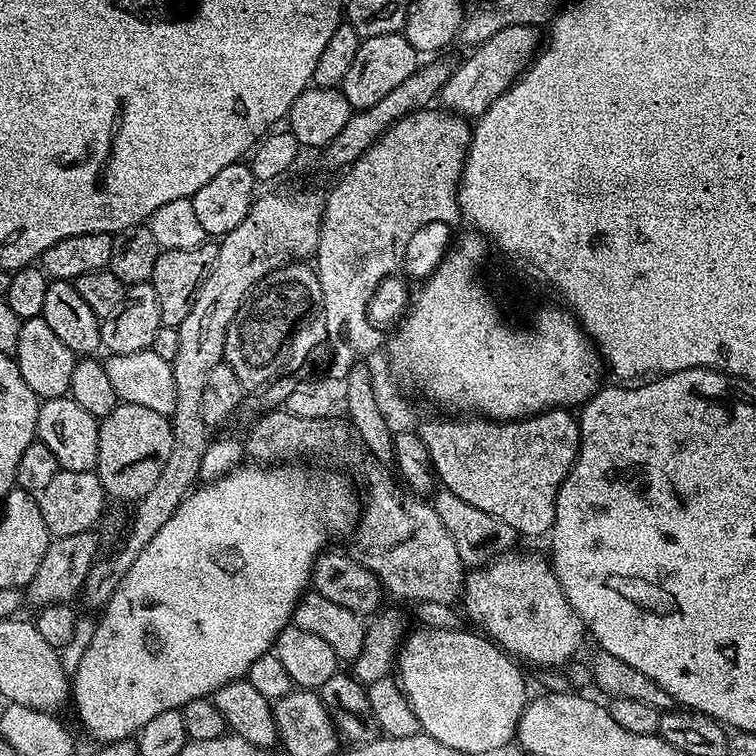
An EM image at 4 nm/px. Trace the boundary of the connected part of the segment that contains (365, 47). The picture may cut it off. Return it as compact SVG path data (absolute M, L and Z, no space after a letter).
M403 31L366 37L361 39L358 54L354 54L354 62L339 89L353 110L372 108L375 104L382 103L391 92L398 91L415 72L417 75L421 64L421 57L414 46L407 41Z

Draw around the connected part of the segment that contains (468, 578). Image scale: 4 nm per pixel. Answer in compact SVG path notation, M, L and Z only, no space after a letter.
M509 550L507 552L501 552L495 560L490 560L486 564L482 564L473 567L471 571L465 575L464 587L462 589L462 612L469 621L472 620L477 629L483 635L487 636L489 640L494 644L500 645L509 656L515 658L517 661L523 662L525 665L533 664L536 668L556 668L561 664L561 666L567 665L569 661L573 659L572 656L580 648L580 643L586 640L586 629L584 624L578 618L578 614L574 610L574 606L570 606L570 602L566 598L566 594L562 590L562 586L558 582L558 578L554 574L549 557L547 555L539 556L536 552L520 552L521 550Z

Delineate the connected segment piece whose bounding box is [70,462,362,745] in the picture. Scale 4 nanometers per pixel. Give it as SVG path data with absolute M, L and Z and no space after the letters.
M292 462L283 466L252 466L256 468L237 466L225 476L193 487L178 506L178 510L170 514L170 522L166 522L166 526L162 526L162 530L158 530L158 534L154 534L154 538L146 542L146 550L142 550L142 554L134 558L134 566L126 570L126 578L118 582L118 590L114 590L110 602L105 604L99 613L90 646L86 648L82 662L78 663L77 672L70 677L71 707L76 707L76 716L80 719L85 734L96 740L92 742L101 745L133 739L140 728L146 726L150 718L162 714L162 710L180 710L191 699L211 697L213 692L226 686L226 682L245 679L250 666L254 666L254 662L258 662L262 654L273 651L278 634L288 627L292 611L296 609L309 587L316 557L329 547L328 540L334 539L335 536L344 536L348 531L349 535L357 527L362 515L362 504L358 499L357 489L355 492L348 485L347 478L336 473L339 471L311 472L308 468L295 468L296 466Z

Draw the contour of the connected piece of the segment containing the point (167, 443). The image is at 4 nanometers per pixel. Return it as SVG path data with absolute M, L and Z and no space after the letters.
M117 403L116 409L100 420L98 430L98 462L95 473L100 477L105 493L116 500L135 502L150 494L150 489L162 478L166 458L170 458L172 422L169 417L150 410L150 406Z

